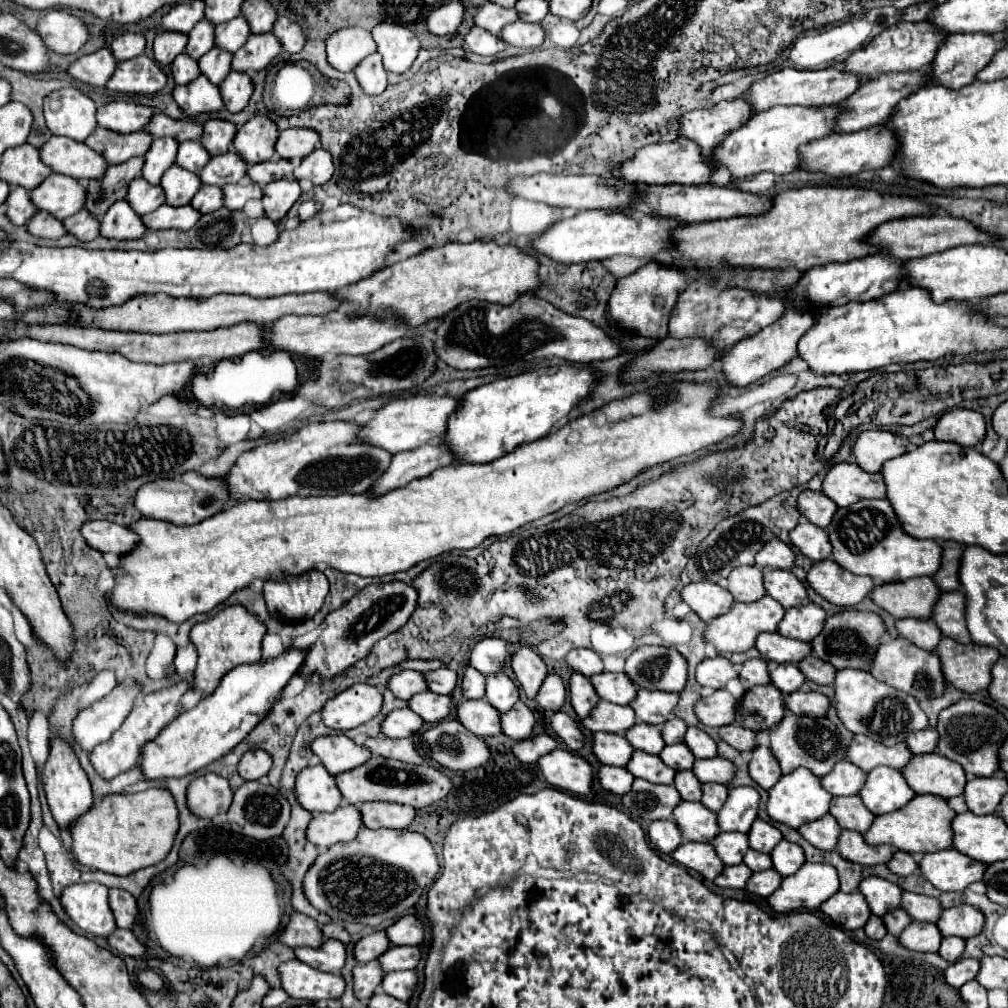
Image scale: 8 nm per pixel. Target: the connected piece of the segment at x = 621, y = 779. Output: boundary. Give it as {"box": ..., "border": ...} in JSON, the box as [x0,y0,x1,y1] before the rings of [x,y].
{"box":[599,766,635,794],"border":[[[601,766],[599,770],[599,782],[605,790],[613,794],[627,794],[631,790],[635,776],[627,768],[617,768],[617,766]]]}

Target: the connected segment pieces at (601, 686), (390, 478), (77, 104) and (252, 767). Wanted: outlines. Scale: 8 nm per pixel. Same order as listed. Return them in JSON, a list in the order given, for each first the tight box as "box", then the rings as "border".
[{"box":[591,672,639,704],"border":[[[625,672],[595,674],[591,676],[591,684],[595,692],[599,694],[599,698],[613,702],[613,704],[629,704],[639,692],[639,686]]]},{"box":[365,444,453,496],"border":[[[425,444],[415,450],[393,454],[391,466],[373,482],[373,486],[365,492],[367,496],[383,496],[395,488],[409,484],[415,478],[423,478],[441,466],[451,466],[453,456],[447,450],[441,450],[437,444]]]},{"box":[45,86,97,142],"border":[[[67,86],[45,98],[45,120],[53,134],[85,142],[97,128],[97,106],[83,92]]]},{"box":[239,748,273,780],"border":[[[257,748],[257,750],[245,752],[245,756],[239,762],[239,774],[245,780],[259,780],[267,776],[271,766],[273,766],[273,758],[265,750]]]}]

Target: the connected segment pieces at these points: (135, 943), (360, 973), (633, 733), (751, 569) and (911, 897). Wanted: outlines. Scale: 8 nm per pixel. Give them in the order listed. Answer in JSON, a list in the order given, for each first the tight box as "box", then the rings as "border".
[{"box":[107,930,149,958],"border":[[[117,930],[107,940],[119,954],[125,954],[131,958],[141,958],[149,952],[149,948],[141,940],[137,940],[137,936],[131,930]]]},{"box":[353,960,383,1002],"border":[[[371,960],[363,966],[357,966],[353,970],[353,978],[355,978],[355,996],[363,1002],[367,1002],[375,992],[381,990],[381,982],[383,982],[383,968],[379,960]]]},{"box":[625,722,665,754],"border":[[[637,722],[635,726],[631,726],[627,730],[625,738],[629,738],[631,746],[635,746],[637,750],[649,752],[649,754],[659,754],[661,748],[665,748],[665,740],[661,738],[661,730],[653,724]]]},{"box":[727,566,763,602],"border":[[[741,566],[729,574],[727,590],[733,594],[735,602],[755,602],[763,598],[763,570],[757,566]]]},{"box":[901,892,943,922],"border":[[[903,892],[901,906],[909,912],[913,920],[921,920],[921,922],[937,922],[939,914],[943,912],[943,906],[937,898],[915,894],[915,892]]]}]

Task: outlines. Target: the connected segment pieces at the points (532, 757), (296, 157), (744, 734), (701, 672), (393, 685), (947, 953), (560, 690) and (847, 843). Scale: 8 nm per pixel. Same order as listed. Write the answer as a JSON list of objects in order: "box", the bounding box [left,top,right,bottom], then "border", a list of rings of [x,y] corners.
[{"box":[513,734,559,762],"border":[[[541,734],[541,736],[533,736],[533,738],[527,738],[527,740],[521,740],[513,746],[513,754],[517,754],[517,758],[521,762],[537,762],[541,756],[549,754],[551,750],[555,750],[559,744],[555,738],[547,736],[547,734]]]},{"box":[275,128,321,162],"border":[[[289,128],[289,130],[281,132],[275,152],[281,158],[289,158],[293,162],[299,162],[301,158],[305,158],[307,154],[311,154],[319,146],[319,140],[321,140],[319,132],[315,132],[315,130]]]},{"box":[719,724,759,752],"border":[[[729,724],[729,726],[723,726],[723,728],[719,730],[719,734],[721,734],[721,738],[723,738],[725,742],[729,742],[733,748],[745,752],[745,750],[753,750],[753,748],[757,746],[757,740],[755,740],[755,738],[757,738],[759,732],[747,730],[747,728],[739,726],[739,724]]]},{"box":[697,656,739,688],"border":[[[715,656],[715,658],[707,658],[697,666],[697,682],[705,688],[725,688],[725,684],[733,678],[737,678],[739,672],[735,668],[735,664],[725,658],[725,656]]]},{"box":[389,670,429,700],"border":[[[401,670],[393,674],[389,680],[389,688],[401,700],[411,700],[415,694],[429,690],[425,676],[417,670]]]},{"box":[939,938,965,962],"border":[[[943,938],[939,954],[947,962],[957,962],[965,952],[965,940],[963,938]]]},{"box":[537,674,567,710],"border":[[[549,674],[537,694],[537,704],[545,710],[559,710],[565,702],[567,690],[565,690],[565,682],[559,674]]]},{"box":[837,830,895,866],"border":[[[843,830],[841,832],[837,850],[845,860],[851,860],[851,862],[857,862],[863,866],[887,864],[895,852],[895,848],[889,844],[881,844],[881,846],[867,844],[863,834],[855,832],[855,830]]]}]

